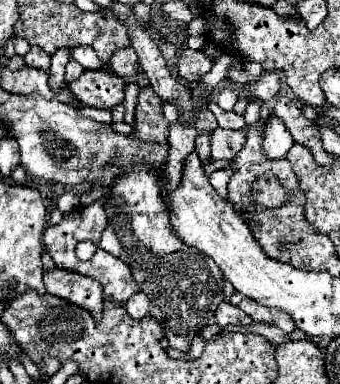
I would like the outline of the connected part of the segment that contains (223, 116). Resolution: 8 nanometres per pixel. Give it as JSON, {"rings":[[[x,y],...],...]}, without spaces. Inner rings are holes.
{"rings":[[[212,100],[210,102],[210,110],[214,112],[214,116],[216,116],[216,120],[218,120],[218,126],[220,128],[230,128],[230,130],[240,130],[244,124],[246,124],[246,120],[244,120],[244,116],[240,116],[240,114],[236,114],[236,112],[224,112],[222,108],[218,108],[218,104]]]}

